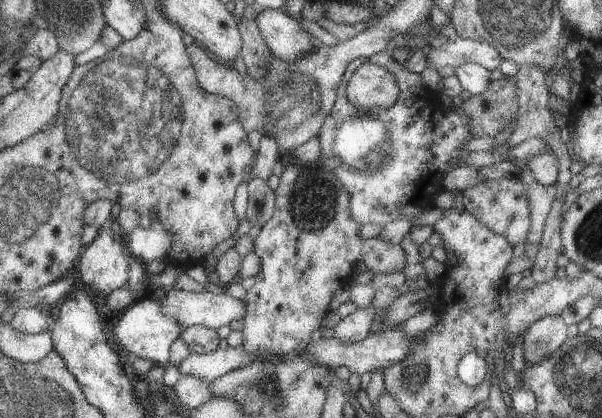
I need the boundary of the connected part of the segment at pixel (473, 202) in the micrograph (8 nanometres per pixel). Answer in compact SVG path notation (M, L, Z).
M499 178L499 180L481 181L479 184L462 191L464 209L473 214L477 222L491 229L491 232L504 236L512 246L525 243L531 217L527 192L518 178Z

